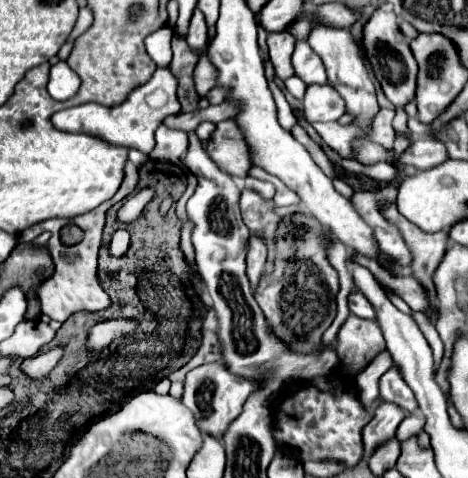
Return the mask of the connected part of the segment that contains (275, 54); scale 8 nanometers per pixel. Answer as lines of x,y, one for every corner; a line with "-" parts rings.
290,32
268,34
270,60
272,60
276,76
280,80
286,80
286,78
294,76
294,68
292,68
292,60
290,60
292,52
294,52
294,44
296,44
296,38

